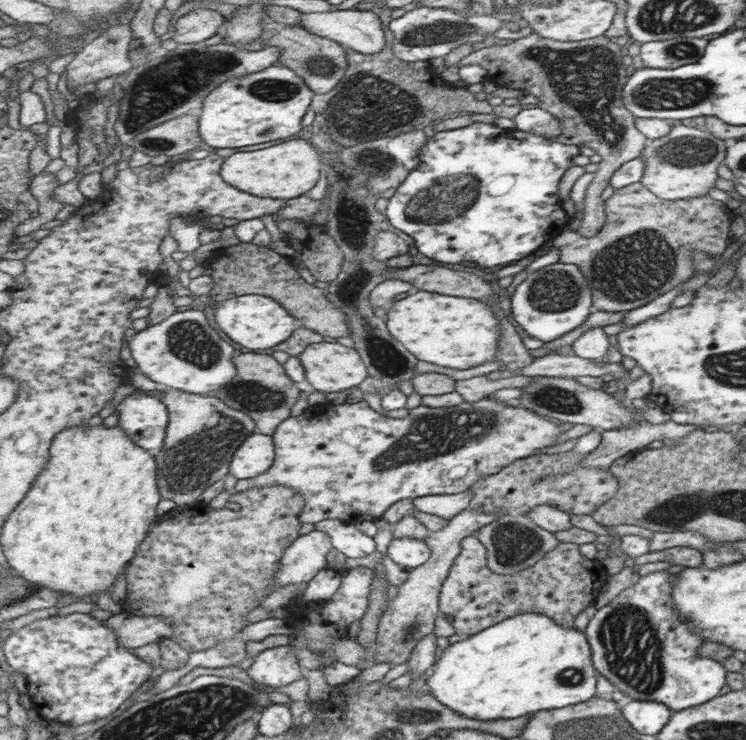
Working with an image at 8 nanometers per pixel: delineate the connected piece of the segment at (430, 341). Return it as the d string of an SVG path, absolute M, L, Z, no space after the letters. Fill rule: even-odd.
M415 292L386 310L386 329L392 338L399 338L415 359L435 366L467 370L493 360L498 350L501 330L493 312L479 300L465 300L433 292Z

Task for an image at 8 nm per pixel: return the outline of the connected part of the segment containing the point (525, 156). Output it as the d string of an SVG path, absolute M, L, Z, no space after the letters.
M473 123L434 133L421 148L421 161L402 184L394 188L385 208L386 221L414 240L414 246L431 260L459 264L471 262L481 269L509 264L530 256L547 240L562 234L568 218L559 206L559 180L573 166L580 146L555 142L539 133L501 129L489 123Z

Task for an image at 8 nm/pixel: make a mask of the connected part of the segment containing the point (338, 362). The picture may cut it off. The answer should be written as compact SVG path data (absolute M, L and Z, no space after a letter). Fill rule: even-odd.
M336 342L309 344L300 356L306 371L307 382L320 393L342 392L359 386L369 374L361 356L353 348L346 348Z

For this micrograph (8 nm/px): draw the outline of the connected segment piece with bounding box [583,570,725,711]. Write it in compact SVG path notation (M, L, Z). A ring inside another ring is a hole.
M664 570L649 572L639 577L633 585L627 585L617 596L607 602L603 607L595 609L593 617L587 622L584 634L591 638L590 650L595 650L595 670L603 678L625 696L633 700L651 700L663 702L671 710L680 711L703 705L717 697L717 692L725 684L725 668L717 660L701 658L695 654L697 646L703 644L701 636L693 634L686 623L682 622L681 615L671 598L674 591L674 581L677 574L669 574Z

